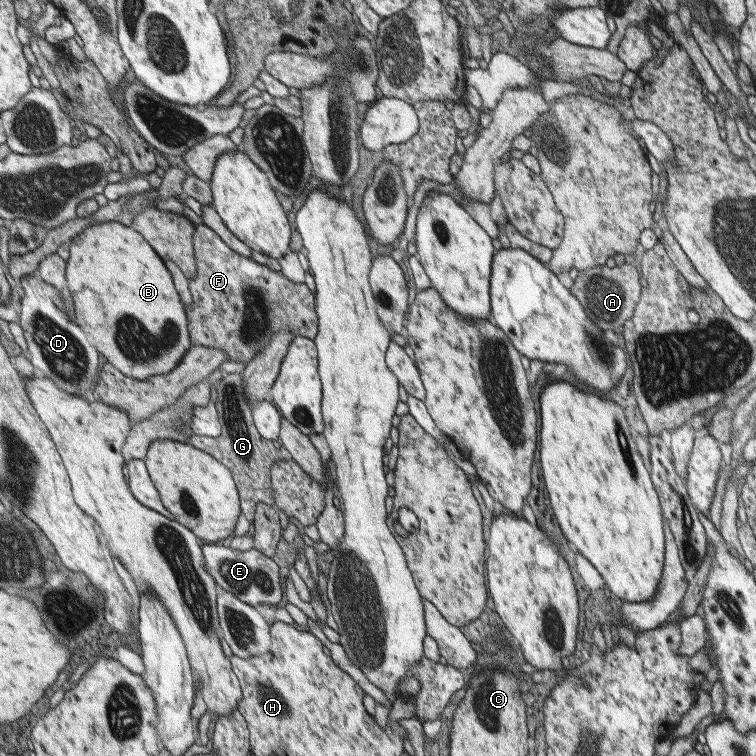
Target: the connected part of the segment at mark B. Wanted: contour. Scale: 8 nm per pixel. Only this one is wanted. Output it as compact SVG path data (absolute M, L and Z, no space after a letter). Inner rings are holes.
M114 220L95 222L70 242L69 251L65 276L70 292L75 292L77 320L83 324L83 330L99 352L103 352L113 366L132 379L145 381L149 377L175 371L193 345L192 319L166 261L143 238L143 233Z

